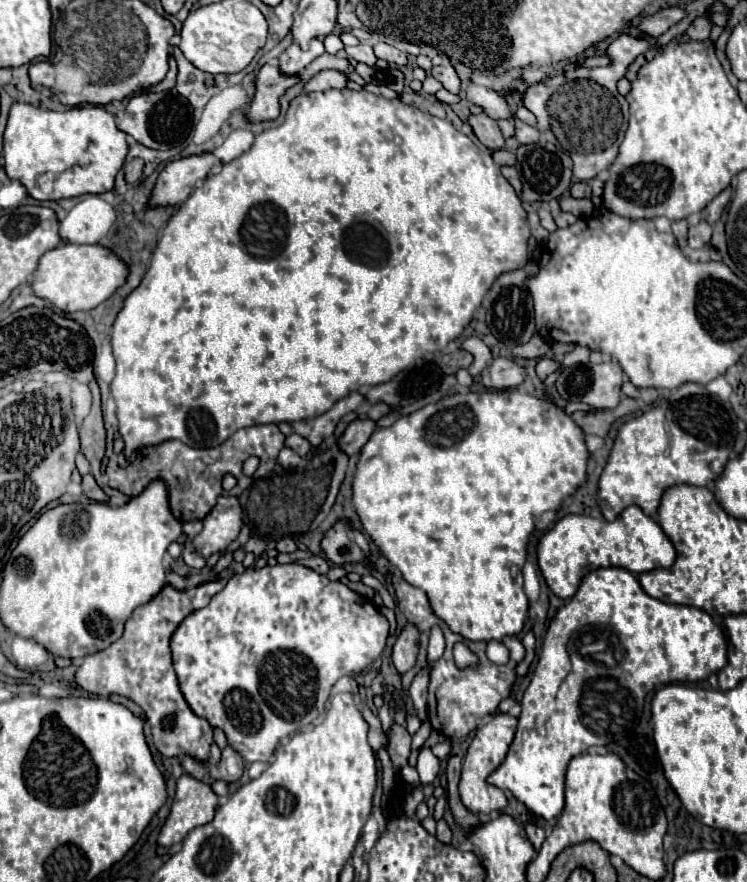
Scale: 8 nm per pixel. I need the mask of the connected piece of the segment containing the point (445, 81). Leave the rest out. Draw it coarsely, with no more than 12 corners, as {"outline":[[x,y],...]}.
{"outline":[[452,65],[432,67],[432,75],[450,93],[460,93],[460,79]]}

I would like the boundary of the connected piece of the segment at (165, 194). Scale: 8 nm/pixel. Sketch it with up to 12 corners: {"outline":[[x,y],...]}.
{"outline":[[212,153],[168,163],[148,199],[180,205],[220,161]]}

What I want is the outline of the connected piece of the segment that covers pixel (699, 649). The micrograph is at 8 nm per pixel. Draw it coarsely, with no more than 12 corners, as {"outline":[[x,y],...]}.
{"outline":[[600,567],[548,625],[488,783],[564,809],[572,757],[726,663],[706,611]]}

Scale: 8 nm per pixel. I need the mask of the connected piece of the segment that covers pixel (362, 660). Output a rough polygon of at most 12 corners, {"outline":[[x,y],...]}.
{"outline":[[300,563],[232,575],[172,635],[246,763],[382,655],[388,621]]}

